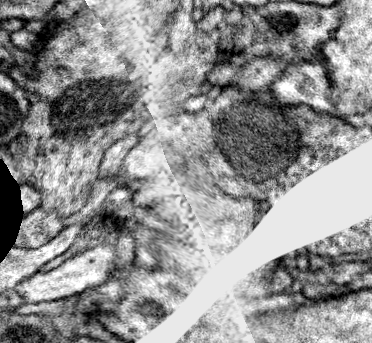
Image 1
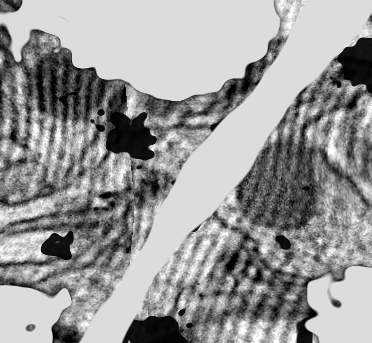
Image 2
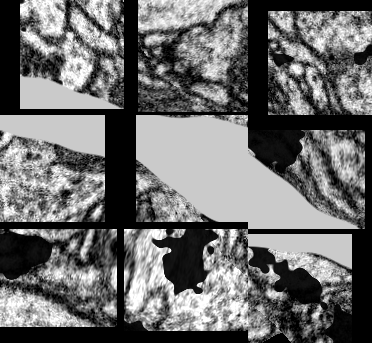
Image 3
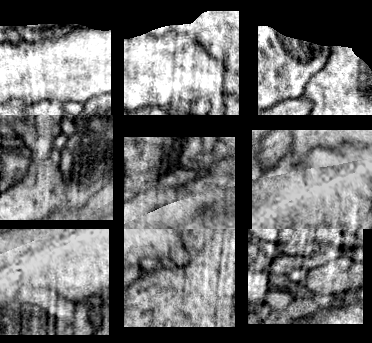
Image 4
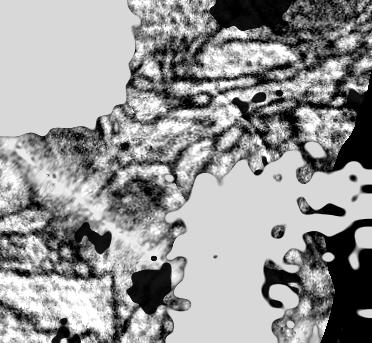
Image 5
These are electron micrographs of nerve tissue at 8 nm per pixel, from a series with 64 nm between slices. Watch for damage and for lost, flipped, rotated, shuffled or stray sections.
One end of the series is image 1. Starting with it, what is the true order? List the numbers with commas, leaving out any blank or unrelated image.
1, 2, 5, 3, 4

